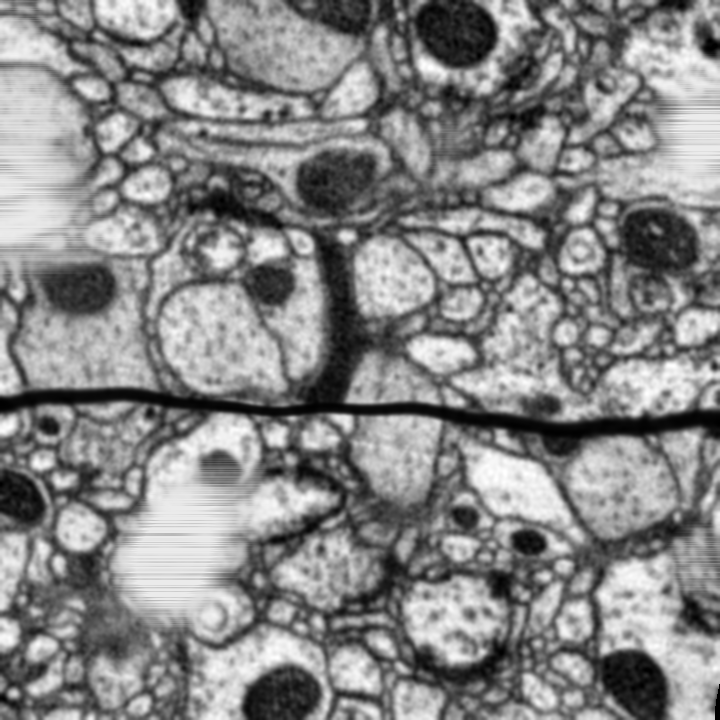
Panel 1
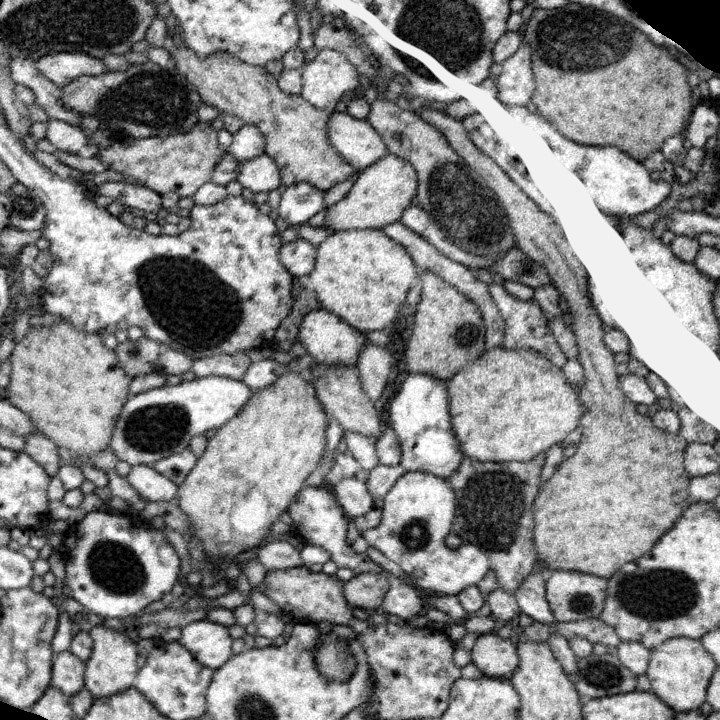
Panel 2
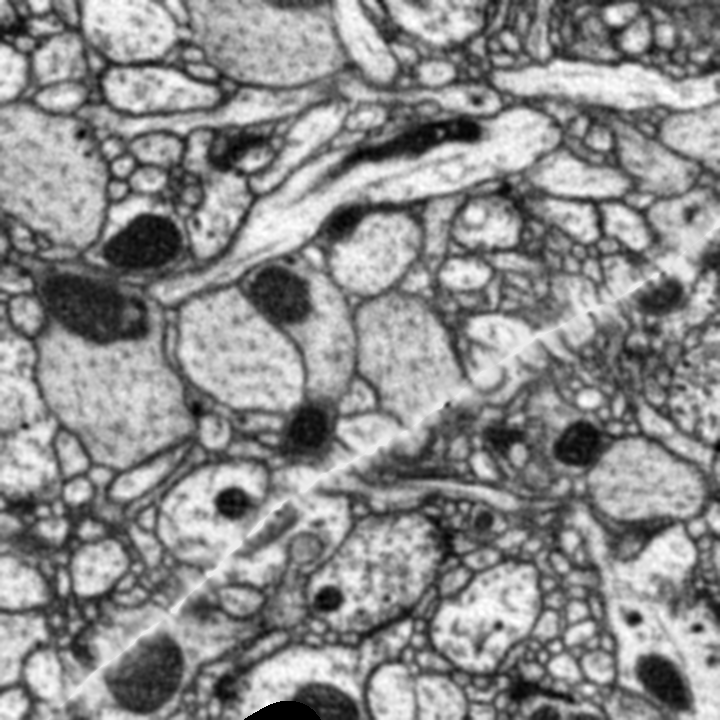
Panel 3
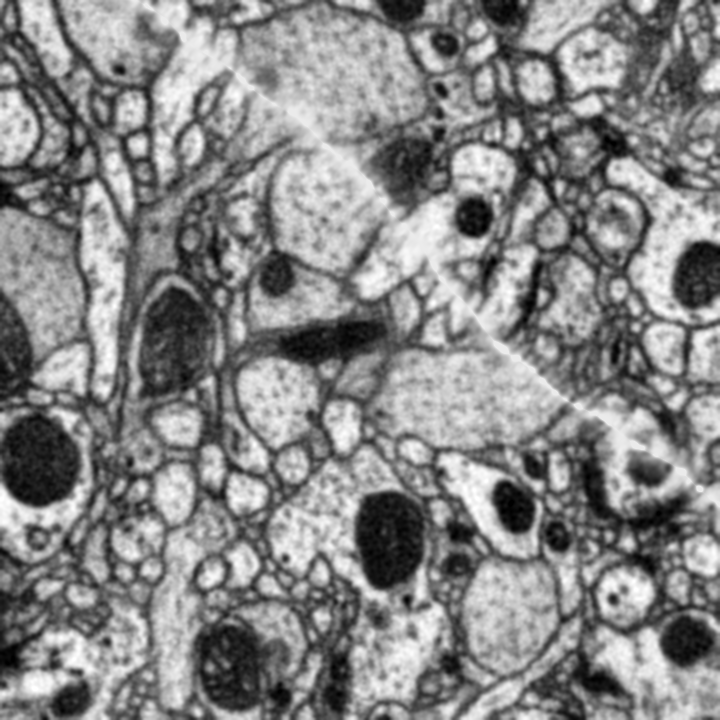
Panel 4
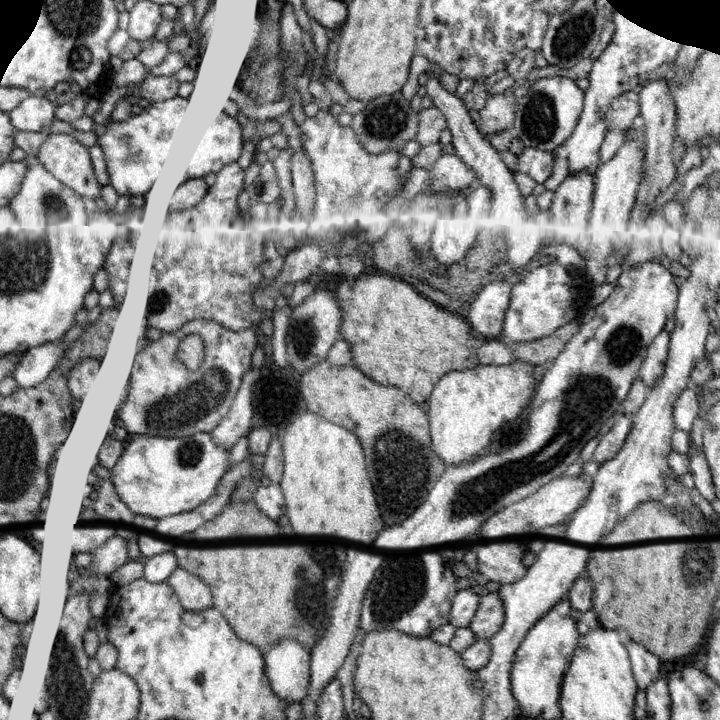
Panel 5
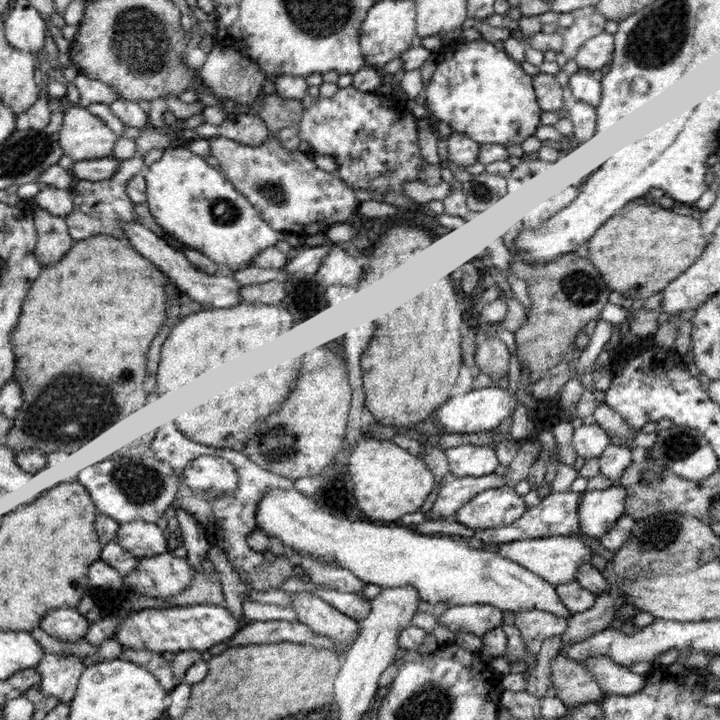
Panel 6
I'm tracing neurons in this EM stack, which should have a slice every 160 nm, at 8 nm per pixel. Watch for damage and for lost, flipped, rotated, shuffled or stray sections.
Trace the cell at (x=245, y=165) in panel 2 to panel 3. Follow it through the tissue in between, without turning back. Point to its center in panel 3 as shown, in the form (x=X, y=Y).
(x=626, y=226)

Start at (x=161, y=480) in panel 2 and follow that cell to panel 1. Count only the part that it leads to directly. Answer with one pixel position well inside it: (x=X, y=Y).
(x=458, y=548)

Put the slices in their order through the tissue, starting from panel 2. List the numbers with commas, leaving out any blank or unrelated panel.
2, 4, 1, 6, 3, 5

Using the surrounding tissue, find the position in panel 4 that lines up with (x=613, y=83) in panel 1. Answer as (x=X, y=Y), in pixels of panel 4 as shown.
(x=79, y=615)

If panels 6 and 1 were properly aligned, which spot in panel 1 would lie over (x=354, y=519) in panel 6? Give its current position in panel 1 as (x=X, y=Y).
(x=356, y=226)

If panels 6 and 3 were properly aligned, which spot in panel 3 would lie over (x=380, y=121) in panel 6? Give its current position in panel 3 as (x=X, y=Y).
(x=378, y=597)

